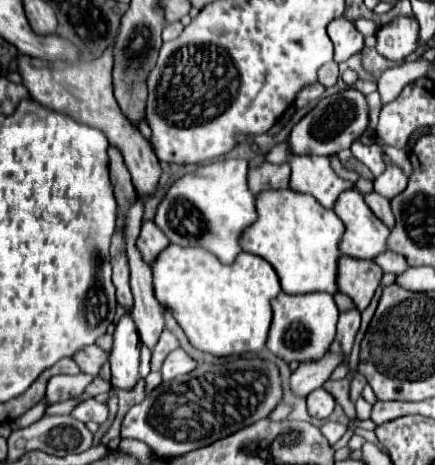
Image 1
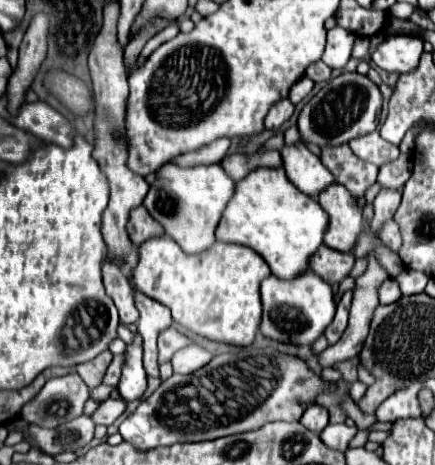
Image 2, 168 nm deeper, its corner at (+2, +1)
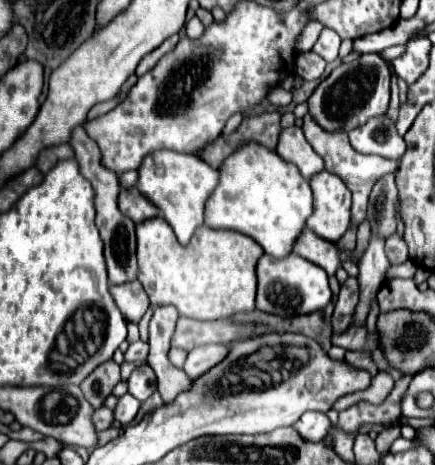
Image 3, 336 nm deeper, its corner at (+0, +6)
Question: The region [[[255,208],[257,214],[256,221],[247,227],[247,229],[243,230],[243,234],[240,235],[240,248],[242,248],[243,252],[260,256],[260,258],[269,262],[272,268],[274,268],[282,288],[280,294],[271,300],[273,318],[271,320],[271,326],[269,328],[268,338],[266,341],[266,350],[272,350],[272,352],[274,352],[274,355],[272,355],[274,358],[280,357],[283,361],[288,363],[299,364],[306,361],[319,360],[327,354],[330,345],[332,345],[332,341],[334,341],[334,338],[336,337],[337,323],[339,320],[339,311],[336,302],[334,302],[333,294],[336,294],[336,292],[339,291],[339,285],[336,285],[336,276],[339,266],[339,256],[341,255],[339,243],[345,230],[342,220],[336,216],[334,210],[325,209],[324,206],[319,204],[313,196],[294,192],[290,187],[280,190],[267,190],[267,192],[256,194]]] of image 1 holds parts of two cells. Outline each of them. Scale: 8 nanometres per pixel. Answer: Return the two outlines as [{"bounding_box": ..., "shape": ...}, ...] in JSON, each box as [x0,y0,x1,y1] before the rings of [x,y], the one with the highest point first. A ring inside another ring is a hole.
[{"bounding_box":[240,187,345,294],"shape":[[[290,187],[256,194],[255,208],[256,221],[240,235],[243,252],[269,262],[285,294],[336,294],[339,243],[345,228],[334,210],[325,209],[313,196],[294,192]]]},{"bounding_box":[266,291,339,364],"shape":[[[280,291],[278,296],[271,300],[273,318],[266,341],[266,350],[274,352],[274,358],[280,357],[288,363],[299,364],[306,361],[316,361],[327,354],[332,341],[336,337],[339,311],[332,294],[309,293],[290,295]]]}]

